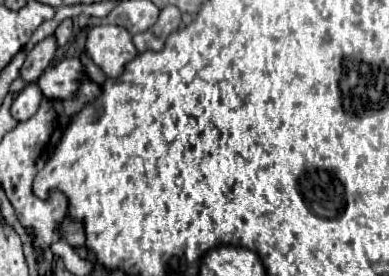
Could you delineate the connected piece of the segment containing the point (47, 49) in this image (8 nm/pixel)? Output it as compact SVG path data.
M51 34L47 36L45 40L41 40L27 56L25 64L23 64L23 70L21 70L21 78L25 82L35 82L43 70L51 64L53 56L55 56L55 50L57 50L57 38Z

